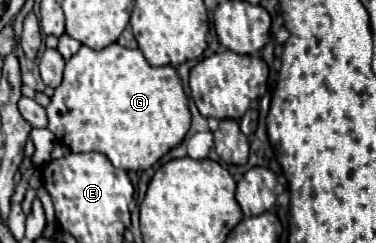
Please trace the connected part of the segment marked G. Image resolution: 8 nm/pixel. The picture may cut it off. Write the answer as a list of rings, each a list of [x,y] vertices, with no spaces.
[[[111,44],[103,50],[91,50],[81,46],[81,50],[65,64],[65,76],[61,86],[55,88],[51,104],[47,106],[49,130],[61,140],[71,152],[101,152],[115,168],[123,170],[147,170],[171,148],[179,146],[185,138],[191,114],[187,96],[173,66],[151,66],[141,50],[129,50],[119,44]]]

